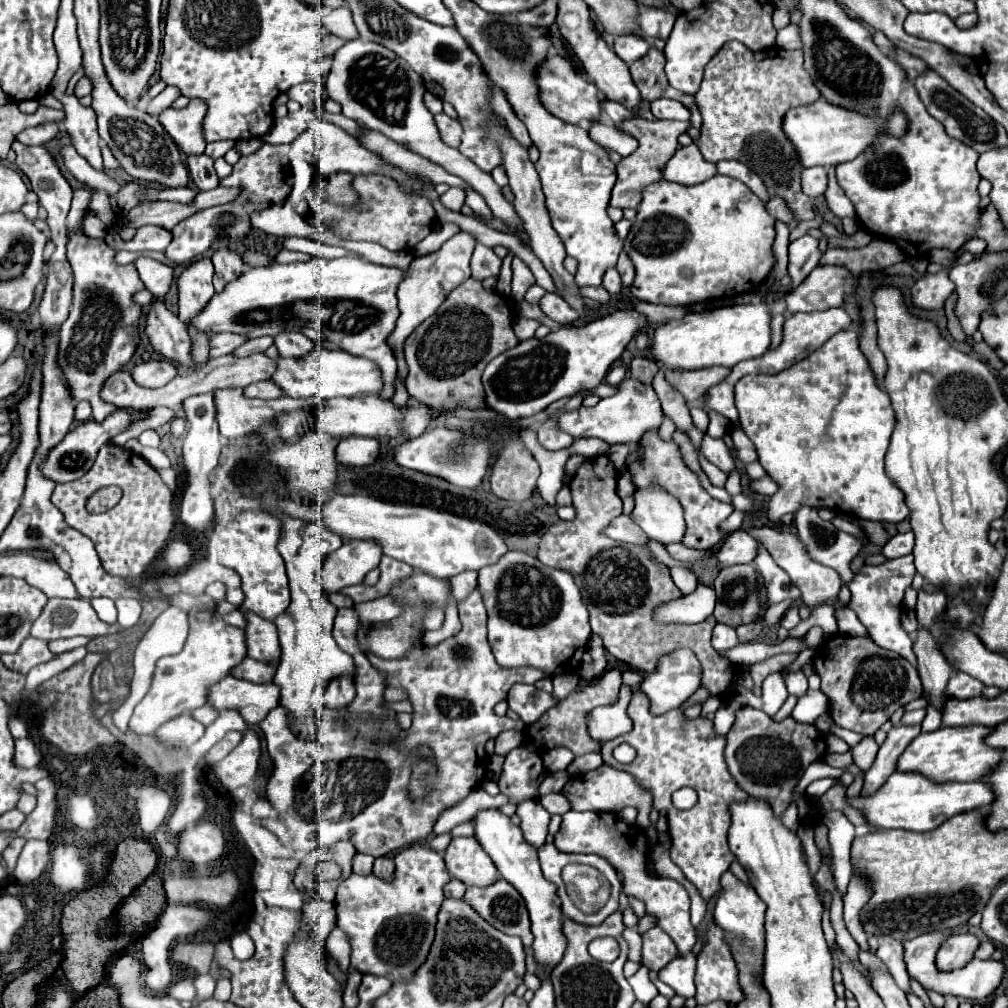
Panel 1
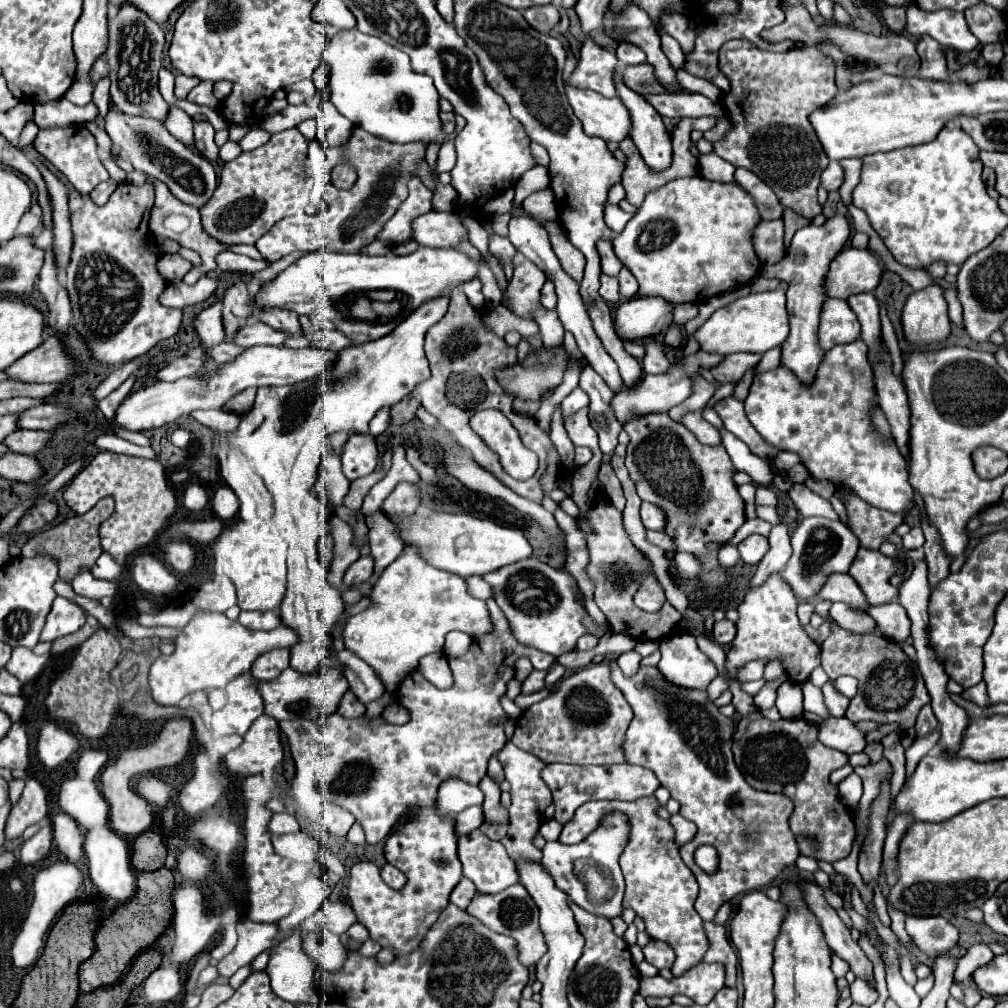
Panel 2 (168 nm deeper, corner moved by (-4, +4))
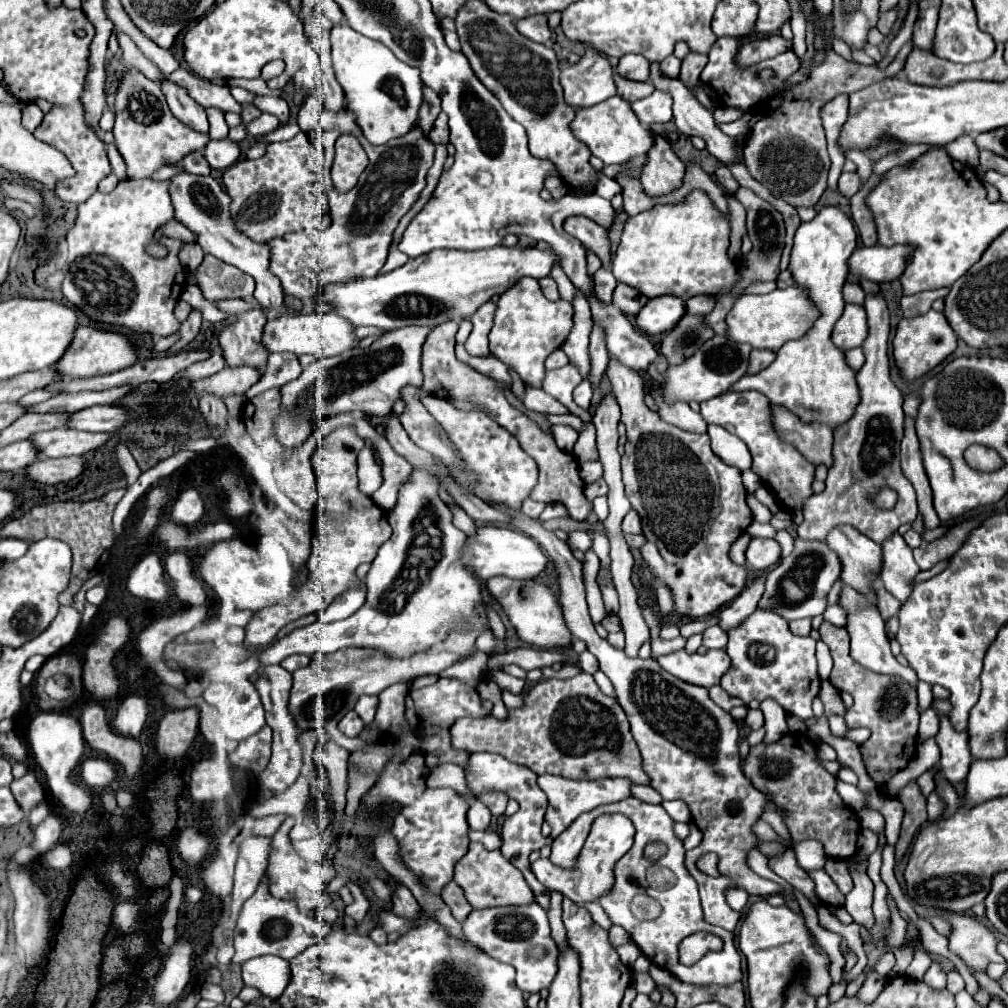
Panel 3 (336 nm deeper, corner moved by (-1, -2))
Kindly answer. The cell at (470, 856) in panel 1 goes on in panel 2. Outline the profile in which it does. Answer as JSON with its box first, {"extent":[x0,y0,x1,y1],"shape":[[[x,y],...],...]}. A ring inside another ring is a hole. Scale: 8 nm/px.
{"extent":[458,830,520,894],"shape":[[[480,830],[470,832],[466,836],[460,836],[460,840],[458,840],[458,858],[464,866],[464,876],[470,878],[474,882],[476,890],[482,892],[482,894],[498,894],[498,892],[502,892],[502,890],[506,890],[506,888],[520,882],[520,874],[516,870],[516,864],[506,854],[506,848],[502,846],[502,842],[490,840]]]}

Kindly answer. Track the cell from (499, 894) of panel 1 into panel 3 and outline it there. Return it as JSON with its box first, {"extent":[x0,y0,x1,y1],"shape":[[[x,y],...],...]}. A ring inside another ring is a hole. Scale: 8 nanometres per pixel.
{"extent":[463,902,557,992],"shape":[[[531,902],[529,906],[499,906],[473,910],[463,922],[463,934],[467,940],[477,942],[491,958],[511,964],[517,970],[517,986],[523,992],[539,992],[547,988],[557,972],[557,944],[551,938],[547,912]]]}

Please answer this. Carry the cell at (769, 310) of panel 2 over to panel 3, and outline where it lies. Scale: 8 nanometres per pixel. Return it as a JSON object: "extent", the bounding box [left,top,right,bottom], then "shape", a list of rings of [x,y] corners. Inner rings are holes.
{"extent":[725,284,819,352],"shape":[[[789,284],[787,288],[779,290],[775,288],[769,294],[745,294],[739,296],[735,306],[729,310],[725,322],[727,322],[727,336],[737,344],[749,344],[751,348],[763,348],[777,352],[787,340],[803,336],[813,320],[819,316],[817,308],[807,298],[805,290],[797,284]]]}

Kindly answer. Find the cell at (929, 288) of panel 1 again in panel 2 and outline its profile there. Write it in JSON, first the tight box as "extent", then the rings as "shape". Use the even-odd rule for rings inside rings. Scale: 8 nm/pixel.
{"extent":[902,286,950,346],"shape":[[[940,286],[912,292],[902,310],[902,330],[910,344],[930,346],[950,336],[950,318]]]}

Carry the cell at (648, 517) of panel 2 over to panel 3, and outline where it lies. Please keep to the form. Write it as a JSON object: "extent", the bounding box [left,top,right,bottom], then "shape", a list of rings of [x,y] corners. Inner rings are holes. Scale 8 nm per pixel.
{"extent":[623,510,641,534],"shape":[[[629,510],[629,514],[623,518],[623,532],[625,534],[641,534],[641,518],[635,510]]]}

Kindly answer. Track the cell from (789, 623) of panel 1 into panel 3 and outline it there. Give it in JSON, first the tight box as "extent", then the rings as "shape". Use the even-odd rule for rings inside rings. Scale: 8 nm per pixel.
{"extent":[789,618,811,636],"shape":[[[803,618],[803,620],[797,620],[797,622],[789,622],[789,628],[791,628],[793,634],[807,636],[811,632],[811,618]]]}

